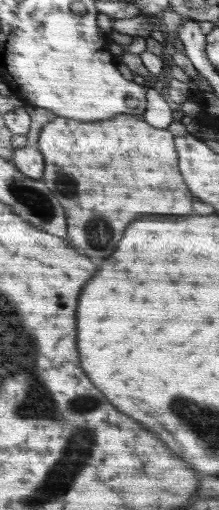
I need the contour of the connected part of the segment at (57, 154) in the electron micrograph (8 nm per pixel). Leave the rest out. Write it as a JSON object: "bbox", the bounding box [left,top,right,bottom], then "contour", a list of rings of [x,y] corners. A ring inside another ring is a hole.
{"bbox":[38,116,194,264],"contour":[[[116,116],[112,120],[104,120],[104,122],[80,122],[80,120],[68,120],[68,118],[56,118],[52,122],[48,122],[40,131],[40,140],[38,140],[38,148],[40,152],[44,152],[44,160],[48,160],[48,172],[44,172],[44,182],[48,184],[48,188],[52,188],[52,192],[56,192],[56,196],[60,196],[60,204],[64,204],[64,208],[68,208],[68,238],[70,244],[76,244],[76,248],[80,248],[86,256],[92,256],[92,260],[96,264],[100,264],[104,258],[108,258],[114,248],[118,246],[118,240],[124,234],[124,228],[134,222],[140,214],[190,214],[192,212],[192,200],[194,196],[190,194],[190,190],[186,188],[182,174],[178,172],[178,156],[174,150],[175,138],[168,129],[158,129],[151,126],[147,121],[136,116]]]}

